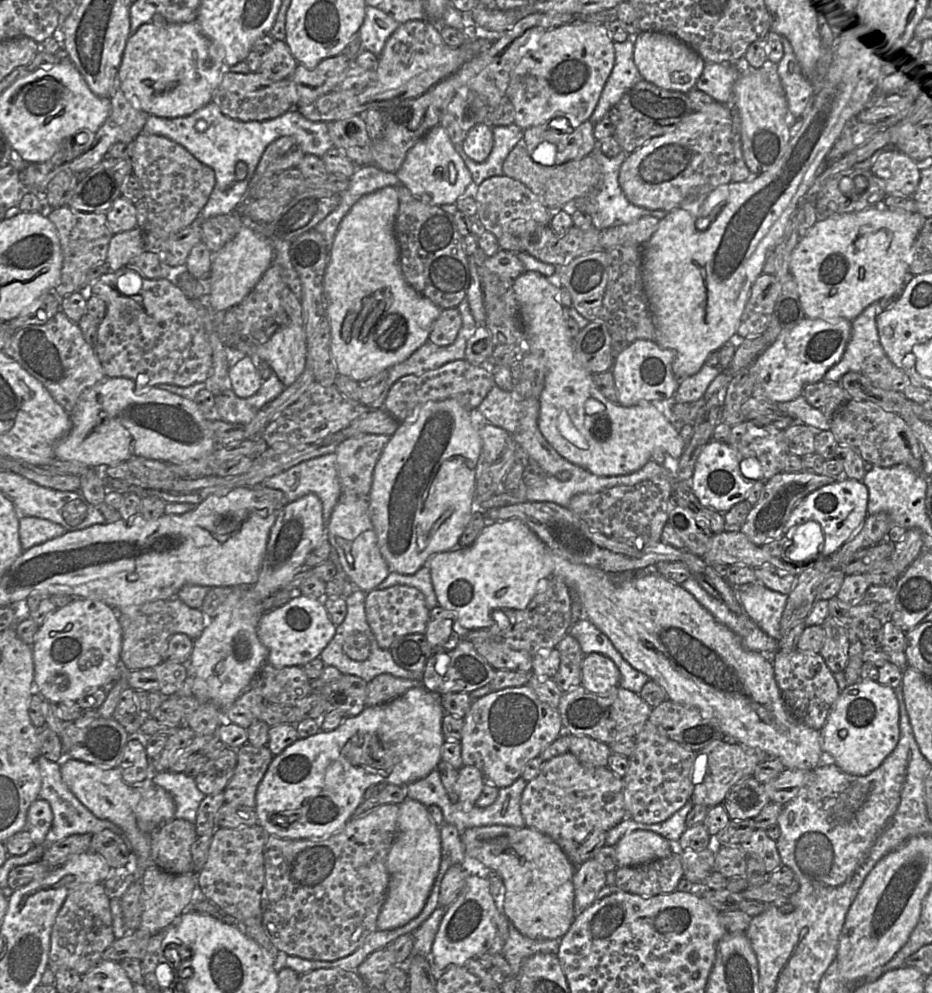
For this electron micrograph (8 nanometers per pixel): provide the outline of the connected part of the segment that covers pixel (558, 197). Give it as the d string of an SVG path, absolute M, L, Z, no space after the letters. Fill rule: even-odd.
M524 140L518 142L510 151L503 163L502 171L503 175L529 188L550 211L568 209L568 204L575 198L591 196L598 189L602 180L601 166L592 155L559 165L546 166L533 160Z

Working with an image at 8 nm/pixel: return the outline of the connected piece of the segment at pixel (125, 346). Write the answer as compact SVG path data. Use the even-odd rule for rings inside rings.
M128 264L117 271L108 271L86 286L86 294L100 297L106 303L106 313L97 327L95 352L106 377L125 377L136 384L157 386L172 384L186 387L205 382L212 371L212 349L206 337L204 324L197 306L177 286L173 276L164 279L148 279L141 269ZM132 270L142 279L141 288L132 295L125 294L118 284L119 277Z

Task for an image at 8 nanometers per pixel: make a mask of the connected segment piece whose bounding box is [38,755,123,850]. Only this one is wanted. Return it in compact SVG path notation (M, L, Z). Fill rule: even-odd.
M43 755L38 759L42 776L42 786L39 798L46 800L53 812L52 826L47 833L43 846L45 850L53 843L63 840L72 835L95 834L102 830L109 829L115 834L123 835L121 829L108 820L102 820L94 816L69 790L61 776L61 763L54 763L47 760Z

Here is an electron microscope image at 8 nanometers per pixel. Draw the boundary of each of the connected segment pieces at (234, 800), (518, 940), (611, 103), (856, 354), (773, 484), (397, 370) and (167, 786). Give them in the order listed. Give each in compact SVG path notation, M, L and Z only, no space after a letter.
M247 743L239 748L237 750L237 764L234 774L223 791L225 803L255 809L257 788L273 758L274 755L267 746L254 747Z
M510 922L508 937L500 951L516 976L523 961L536 953L557 954L560 939L531 939L521 934Z
M634 36L624 42L614 42L615 63L600 95L590 121L600 122L610 109L618 104L622 96L643 78L633 59Z
M878 302L868 305L852 320L851 336L841 360L824 375L829 383L840 383L848 372L862 371L863 363L871 355L884 355L876 327L876 315L881 312Z
M779 472L765 481L765 486L758 502L752 506L747 514L740 531L754 544L762 545L766 542L782 537L783 528L795 506L812 491L844 479L843 475L826 476L806 472Z
M466 297L460 302L457 309L462 318L462 325L455 341L448 346L437 346L430 341L424 343L406 360L395 364L388 369L389 376L380 396L368 407L370 409L384 408L384 402L390 388L400 378L407 375L420 375L442 365L465 359L467 340L475 333L479 324L475 321Z
M164 771L153 773L151 783L164 788L173 797L176 806L174 819L195 823L198 807L205 797L197 788L195 779L184 773Z

